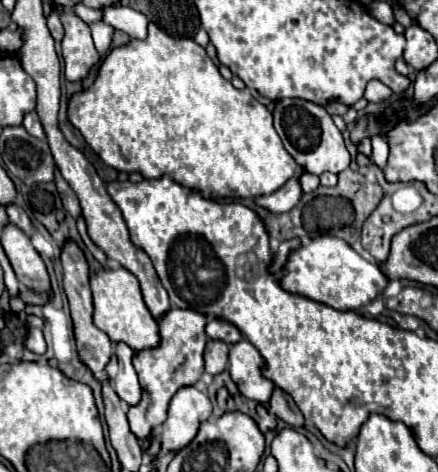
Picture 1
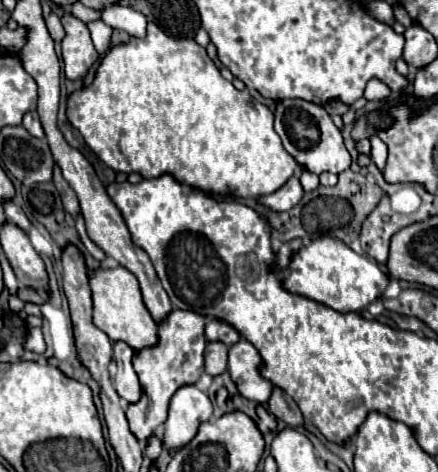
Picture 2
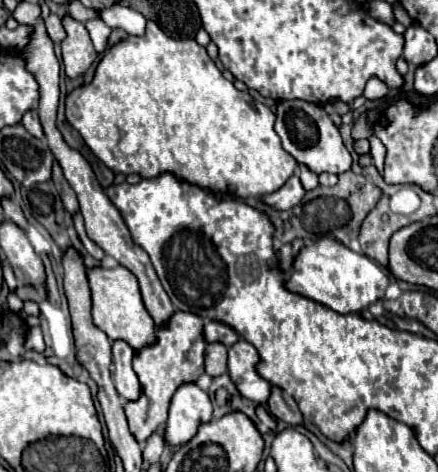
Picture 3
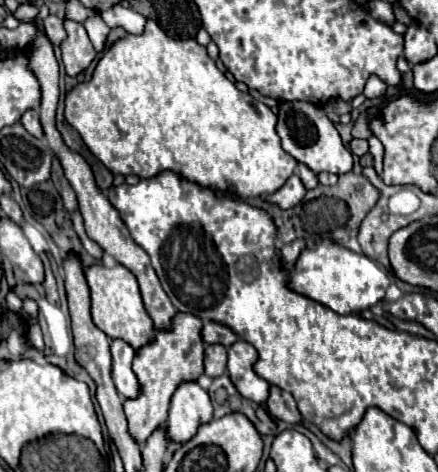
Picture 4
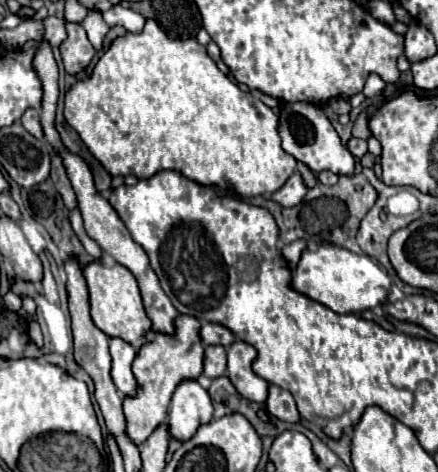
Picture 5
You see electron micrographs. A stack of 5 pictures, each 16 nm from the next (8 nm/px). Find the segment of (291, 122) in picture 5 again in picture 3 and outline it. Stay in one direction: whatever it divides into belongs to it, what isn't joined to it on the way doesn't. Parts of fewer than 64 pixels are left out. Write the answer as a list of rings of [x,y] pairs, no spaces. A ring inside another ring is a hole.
[[[280,100],[276,106],[276,132],[282,138],[284,150],[292,154],[298,164],[304,164],[314,174],[322,174],[322,172],[342,174],[352,166],[352,156],[342,142],[340,130],[334,126],[326,110],[318,104],[306,100]]]

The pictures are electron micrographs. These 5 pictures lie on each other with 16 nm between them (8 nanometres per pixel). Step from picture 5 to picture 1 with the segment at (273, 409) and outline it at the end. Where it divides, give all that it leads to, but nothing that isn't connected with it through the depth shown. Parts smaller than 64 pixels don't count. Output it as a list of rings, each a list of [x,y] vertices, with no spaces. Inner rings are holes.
[[[280,388],[274,390],[270,402],[268,402],[268,410],[272,414],[276,414],[280,420],[284,420],[286,424],[294,426],[294,428],[300,428],[304,426],[304,418],[302,418],[302,412],[298,410],[298,406],[294,404],[294,400]]]

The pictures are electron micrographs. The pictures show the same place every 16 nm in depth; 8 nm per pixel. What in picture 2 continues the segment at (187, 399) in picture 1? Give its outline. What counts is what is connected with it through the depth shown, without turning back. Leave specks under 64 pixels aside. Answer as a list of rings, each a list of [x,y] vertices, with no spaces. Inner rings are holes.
[[[182,386],[170,400],[168,420],[162,428],[162,444],[164,450],[182,448],[188,444],[202,422],[212,416],[210,398],[200,392],[196,386]]]

